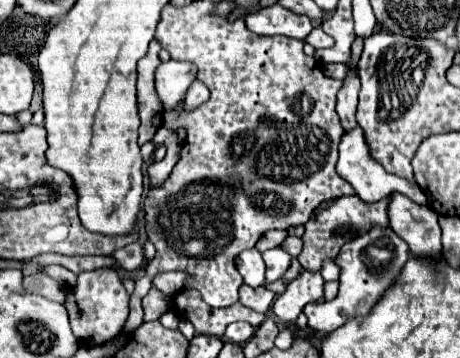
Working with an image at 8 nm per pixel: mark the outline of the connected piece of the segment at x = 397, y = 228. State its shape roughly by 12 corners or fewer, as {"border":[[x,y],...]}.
{"border":[[393,194],[389,220],[411,256],[441,254],[437,212]]}

